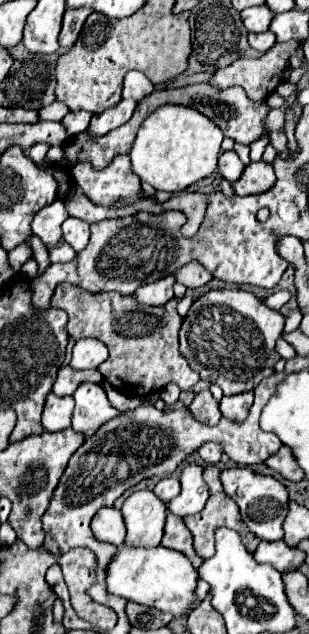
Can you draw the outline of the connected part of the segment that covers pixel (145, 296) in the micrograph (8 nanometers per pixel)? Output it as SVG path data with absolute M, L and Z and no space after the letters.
M165 276L157 282L145 284L135 292L137 302L141 304L149 304L149 306L163 306L173 298L173 284L175 284L175 276Z

